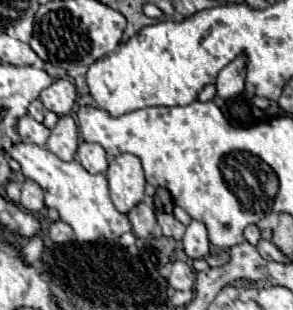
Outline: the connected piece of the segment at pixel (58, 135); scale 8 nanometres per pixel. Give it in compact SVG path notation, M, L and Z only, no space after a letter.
M71 115L59 117L57 125L51 129L51 137L45 143L45 149L55 153L61 161L73 161L79 147L77 125Z

